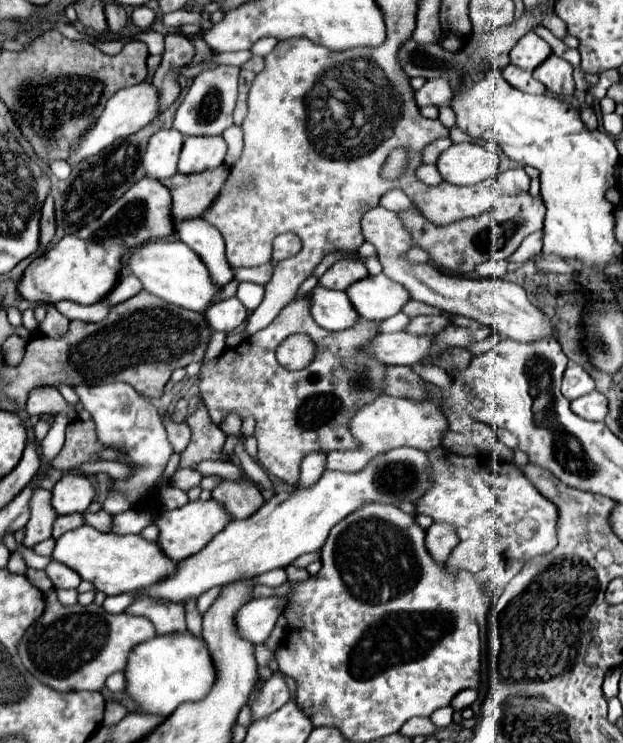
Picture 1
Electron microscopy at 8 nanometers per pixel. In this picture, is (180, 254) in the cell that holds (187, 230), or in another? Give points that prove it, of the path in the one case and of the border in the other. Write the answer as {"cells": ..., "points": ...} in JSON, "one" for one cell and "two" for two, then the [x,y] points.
{"cells":"two","points":[[179,240],[189,245],[190,249],[196,252],[196,255],[204,262],[212,283],[221,288]]}

